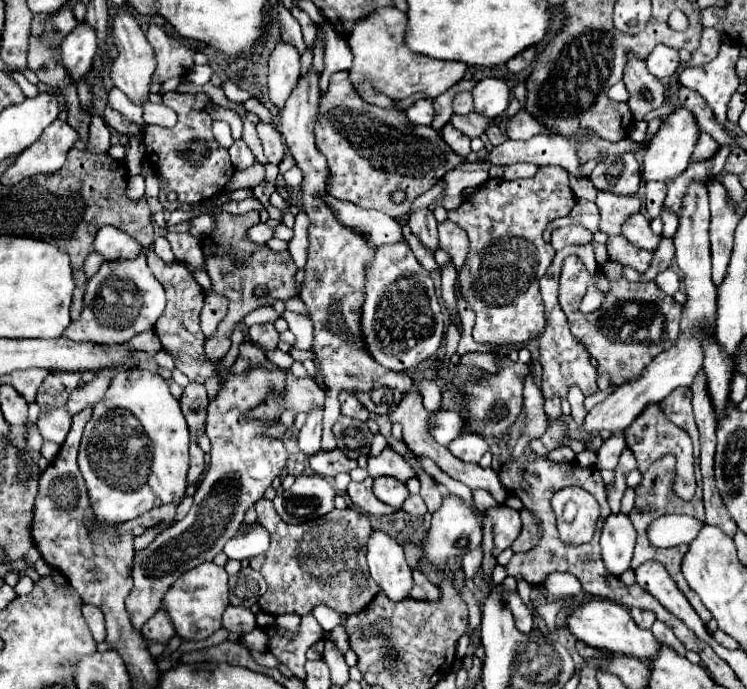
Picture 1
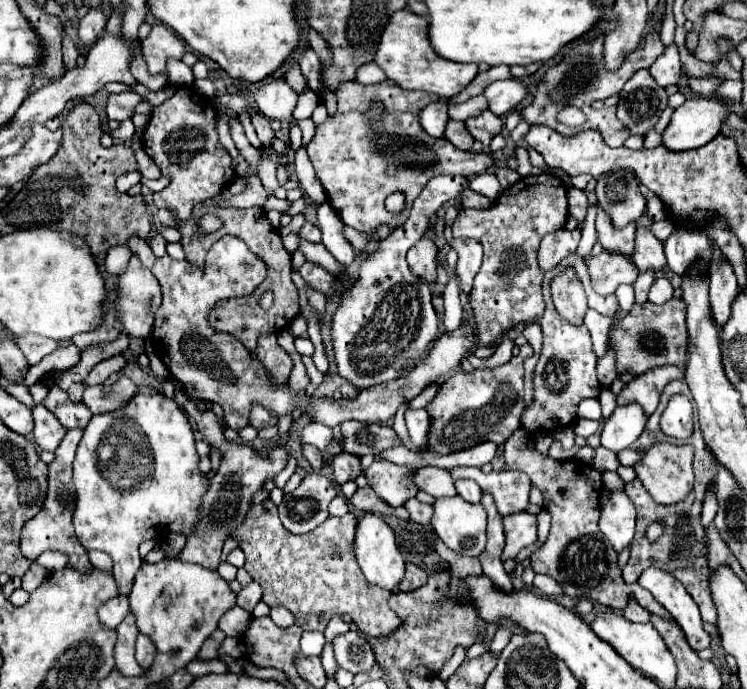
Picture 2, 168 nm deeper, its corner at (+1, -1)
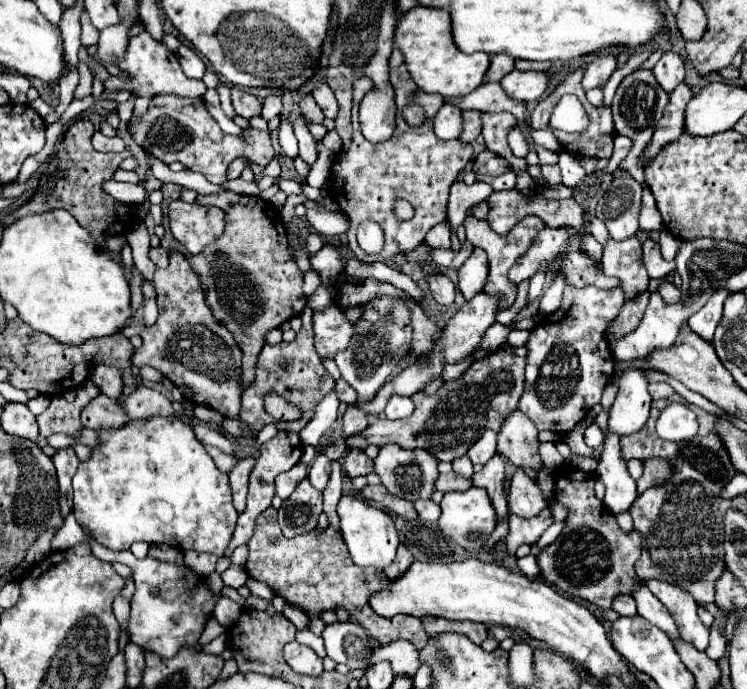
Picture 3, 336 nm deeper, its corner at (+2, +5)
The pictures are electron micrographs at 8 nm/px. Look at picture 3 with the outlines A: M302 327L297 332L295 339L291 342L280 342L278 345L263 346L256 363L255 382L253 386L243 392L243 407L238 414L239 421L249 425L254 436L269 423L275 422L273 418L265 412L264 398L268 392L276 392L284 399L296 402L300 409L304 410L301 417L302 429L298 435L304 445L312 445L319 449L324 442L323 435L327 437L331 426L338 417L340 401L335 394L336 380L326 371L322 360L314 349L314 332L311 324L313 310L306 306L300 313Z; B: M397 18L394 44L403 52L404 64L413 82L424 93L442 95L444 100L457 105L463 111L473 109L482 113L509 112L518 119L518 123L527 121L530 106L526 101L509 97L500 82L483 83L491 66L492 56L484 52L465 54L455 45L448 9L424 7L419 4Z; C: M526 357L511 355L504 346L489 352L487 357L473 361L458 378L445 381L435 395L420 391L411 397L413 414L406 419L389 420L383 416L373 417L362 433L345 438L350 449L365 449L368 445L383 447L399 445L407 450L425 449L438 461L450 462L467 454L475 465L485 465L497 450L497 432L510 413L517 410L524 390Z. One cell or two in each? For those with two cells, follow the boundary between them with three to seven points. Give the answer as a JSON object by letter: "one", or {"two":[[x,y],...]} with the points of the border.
{"A":{"two":[[334,390],[331,390],[314,407],[313,416],[306,423],[305,427]]},"B":{"two":[[483,83],[471,92],[462,96],[452,97],[447,101]]},"C":{"two":[[496,433],[493,430],[486,430],[466,451],[467,453]]}}

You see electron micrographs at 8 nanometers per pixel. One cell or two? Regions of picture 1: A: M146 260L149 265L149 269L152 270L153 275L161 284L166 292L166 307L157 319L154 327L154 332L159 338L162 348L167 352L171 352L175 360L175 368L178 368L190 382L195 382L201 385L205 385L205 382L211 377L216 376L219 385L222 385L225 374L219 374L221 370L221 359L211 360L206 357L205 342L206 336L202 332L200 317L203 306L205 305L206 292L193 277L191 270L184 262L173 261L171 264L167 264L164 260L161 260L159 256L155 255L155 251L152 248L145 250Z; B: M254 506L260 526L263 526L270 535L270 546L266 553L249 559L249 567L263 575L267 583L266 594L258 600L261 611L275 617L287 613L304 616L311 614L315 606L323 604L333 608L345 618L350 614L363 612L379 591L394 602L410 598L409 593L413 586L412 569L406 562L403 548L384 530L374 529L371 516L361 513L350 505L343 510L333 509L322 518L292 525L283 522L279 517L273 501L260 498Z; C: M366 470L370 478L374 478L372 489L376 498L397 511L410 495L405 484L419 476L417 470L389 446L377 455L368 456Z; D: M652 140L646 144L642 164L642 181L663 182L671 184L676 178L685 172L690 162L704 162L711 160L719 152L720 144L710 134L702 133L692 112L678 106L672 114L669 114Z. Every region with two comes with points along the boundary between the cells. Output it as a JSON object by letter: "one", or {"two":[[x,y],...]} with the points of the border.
{"A":"one","B":{"two":[[372,527],[366,541],[365,561],[367,573],[380,590]]},"C":{"two":[[374,478],[378,475],[390,475],[401,479],[405,483]]},"D":{"two":[[702,133],[695,143],[695,147],[690,155],[690,161]]}}

